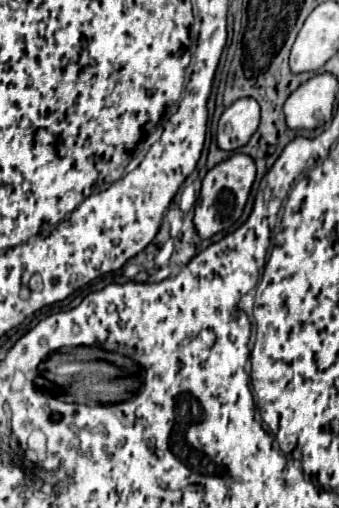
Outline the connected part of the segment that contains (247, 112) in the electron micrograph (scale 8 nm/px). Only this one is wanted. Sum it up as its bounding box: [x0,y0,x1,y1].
[216,97,260,151]

